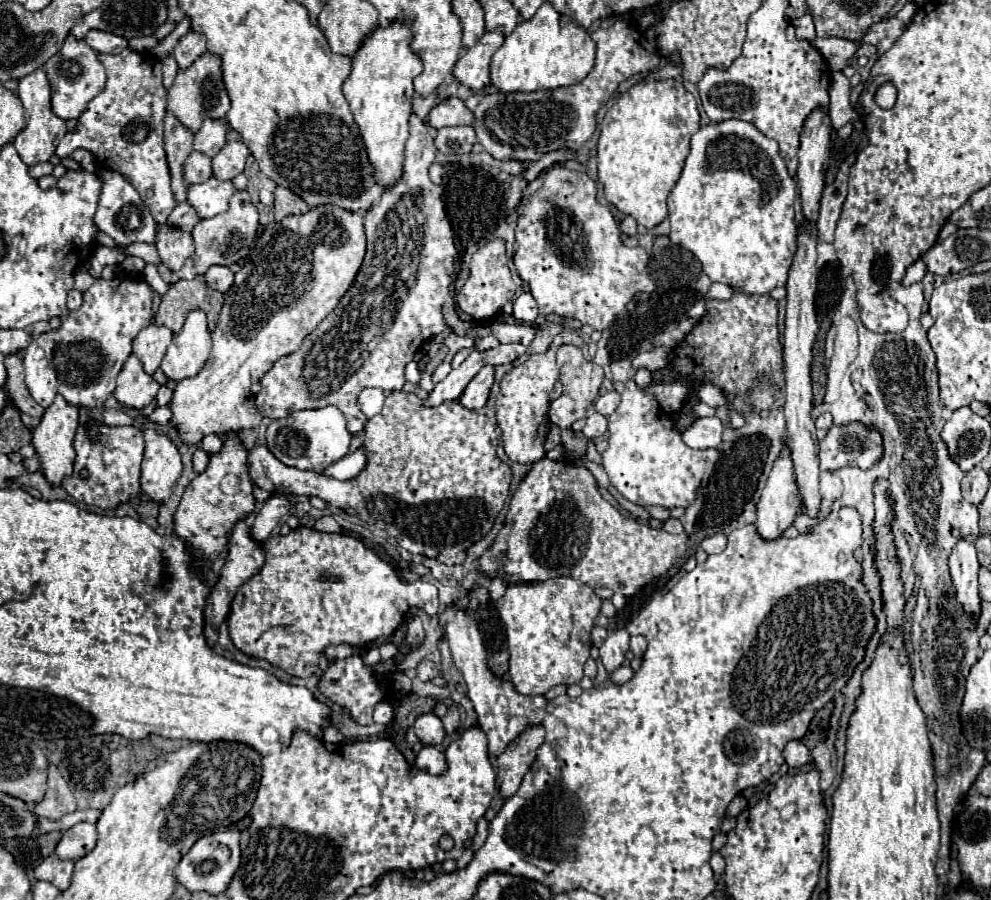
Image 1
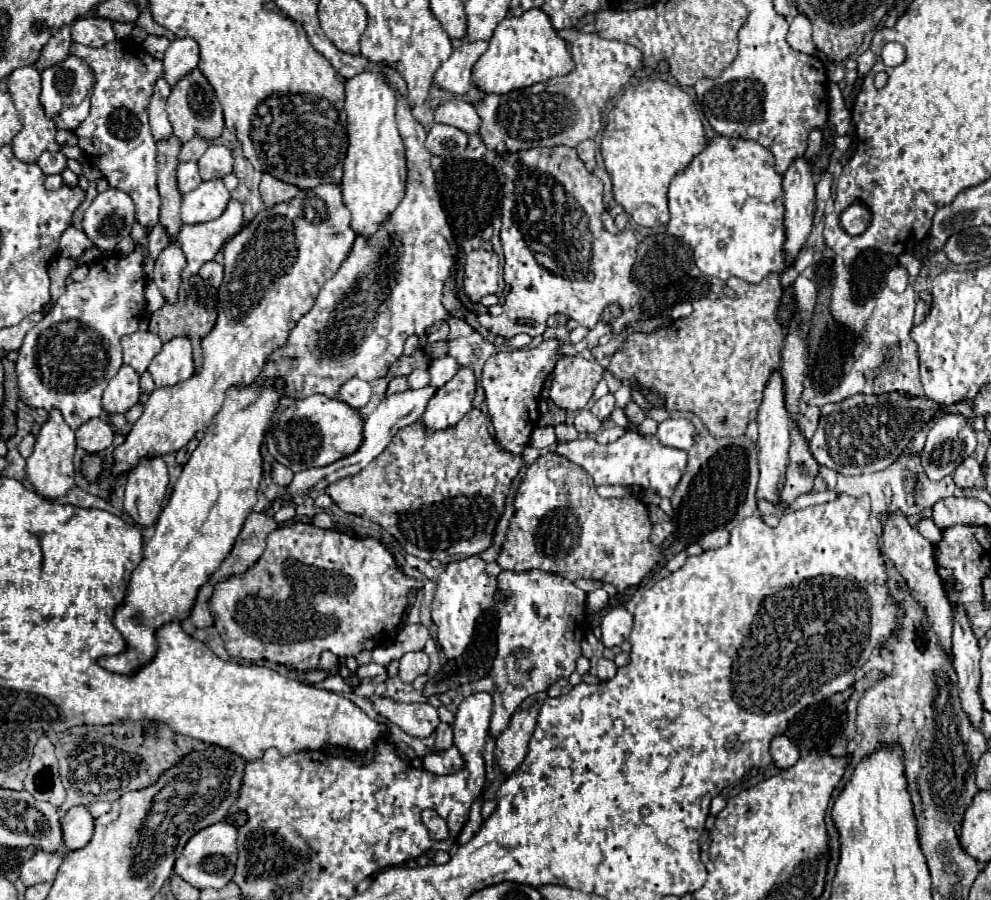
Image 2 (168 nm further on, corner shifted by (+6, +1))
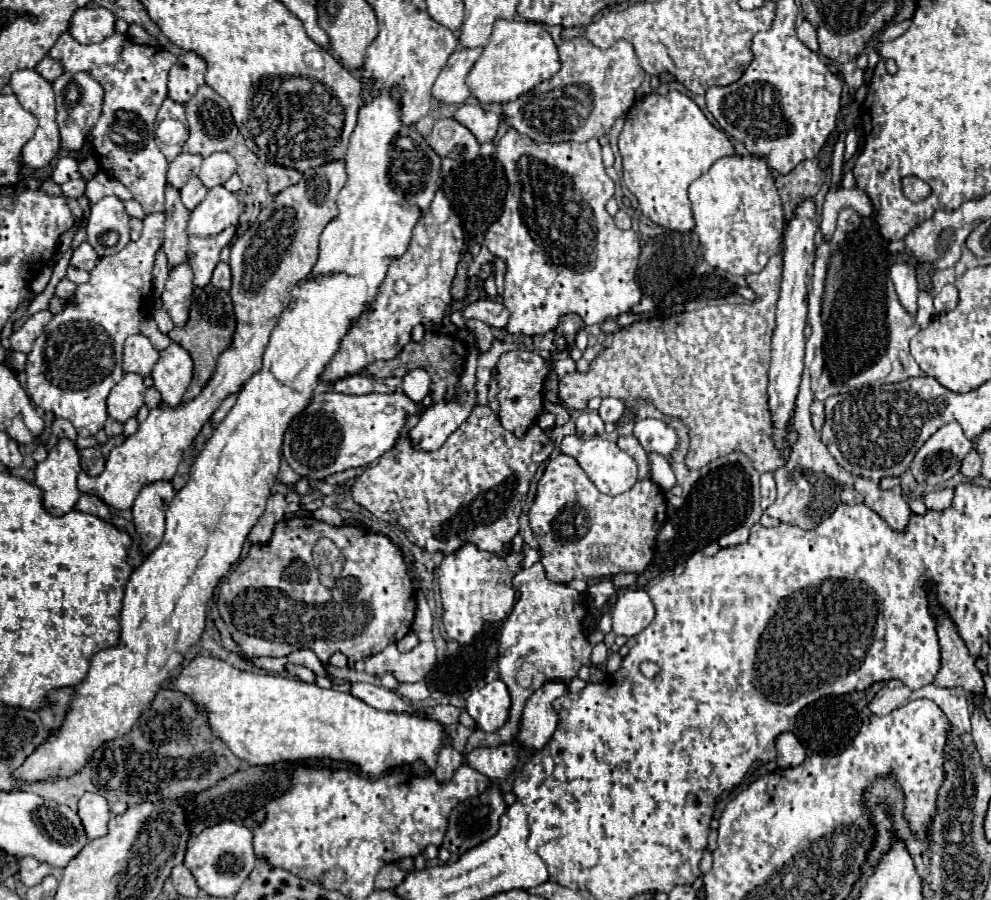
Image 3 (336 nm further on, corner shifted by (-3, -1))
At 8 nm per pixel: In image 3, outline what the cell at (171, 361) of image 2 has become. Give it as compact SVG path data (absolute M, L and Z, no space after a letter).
M170 344L160 352L160 358L152 370L152 380L154 388L162 394L162 400L170 406L176 406L192 380L190 354L182 346Z

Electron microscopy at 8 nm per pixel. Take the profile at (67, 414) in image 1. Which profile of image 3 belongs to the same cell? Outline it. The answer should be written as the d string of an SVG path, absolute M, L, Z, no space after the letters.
M62 438L54 448L50 448L48 458L44 462L40 462L34 472L36 472L36 486L42 488L42 492L44 492L44 508L54 516L64 516L66 512L70 512L80 498L76 480L78 480L78 474L82 472L82 468L80 468L80 454L78 454L76 442Z

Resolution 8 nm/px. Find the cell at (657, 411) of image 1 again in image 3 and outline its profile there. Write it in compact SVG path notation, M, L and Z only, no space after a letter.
M564 436L562 454L568 454L578 460L580 468L588 474L588 478L596 484L596 488L604 494L622 494L630 490L636 484L636 474L638 474L638 464L634 458L630 458L624 450L620 450L616 444L604 438L580 438L580 436Z

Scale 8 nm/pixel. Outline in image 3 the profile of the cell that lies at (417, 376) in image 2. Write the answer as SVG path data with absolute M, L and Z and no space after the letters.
M412 370L402 378L402 390L404 394L408 394L408 398L412 398L412 402L422 402L422 398L428 394L430 390L430 378L426 370Z

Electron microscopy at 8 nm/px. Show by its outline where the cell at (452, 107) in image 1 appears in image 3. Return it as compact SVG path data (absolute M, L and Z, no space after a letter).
M480 104L458 106L454 120L458 120L462 126L466 126L476 136L476 140L480 144L490 142L496 136L496 130L498 130L498 124L500 124L500 116L484 110Z

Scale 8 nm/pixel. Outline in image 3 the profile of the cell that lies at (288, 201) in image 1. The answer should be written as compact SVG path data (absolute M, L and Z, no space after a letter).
M272 164L266 166L266 176L268 176L268 192L272 196L280 194L288 186L294 186L302 178L302 174L296 172L296 170L282 168L282 166L272 166Z

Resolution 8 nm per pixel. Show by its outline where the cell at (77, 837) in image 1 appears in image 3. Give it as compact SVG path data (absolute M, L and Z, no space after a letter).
M86 792L78 802L78 816L82 820L82 826L88 834L88 838L94 840L94 838L100 838L108 832L106 824L112 814L110 814L108 802L100 794Z

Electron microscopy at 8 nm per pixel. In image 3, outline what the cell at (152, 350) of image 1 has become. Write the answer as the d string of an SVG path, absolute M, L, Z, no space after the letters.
M144 334L128 336L124 342L124 370L144 376L150 376L154 364L158 362L160 352Z

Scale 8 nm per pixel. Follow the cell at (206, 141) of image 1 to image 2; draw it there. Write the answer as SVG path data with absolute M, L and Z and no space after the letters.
M195 136L191 142L187 142L187 144L183 144L183 146L181 146L179 162L189 162L189 160L197 162L197 160L203 156L203 152L207 150L207 146L209 146L209 144L207 144L203 138Z

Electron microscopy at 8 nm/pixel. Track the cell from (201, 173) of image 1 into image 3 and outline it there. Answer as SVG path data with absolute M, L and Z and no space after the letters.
M192 176L192 178L184 184L184 188L180 190L180 194L182 194L182 204L184 204L188 210L194 210L194 208L204 200L204 196L206 196L206 186L200 182L198 176Z

